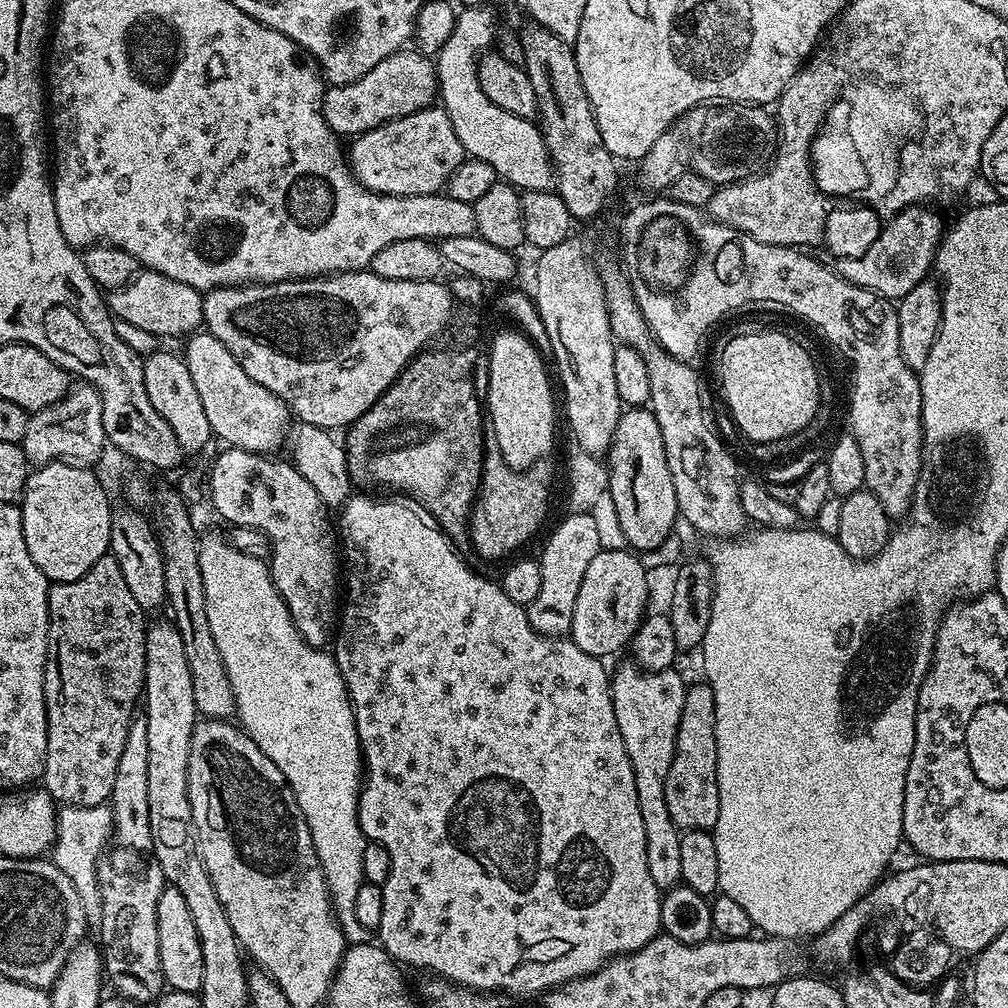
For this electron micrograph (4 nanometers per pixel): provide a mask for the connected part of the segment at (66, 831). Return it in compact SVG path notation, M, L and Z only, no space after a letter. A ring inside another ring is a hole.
M63 805L57 811L56 840L52 847L52 861L73 883L81 899L83 914L90 928L101 920L101 896L97 890L96 862L112 833L112 810L109 805L98 807L70 807Z

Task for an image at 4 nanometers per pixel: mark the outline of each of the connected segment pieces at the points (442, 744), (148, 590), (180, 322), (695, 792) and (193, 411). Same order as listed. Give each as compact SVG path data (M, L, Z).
M353 494L353 496L352 496L352 497L350 497L350 499L349 499L349 500L347 500L347 502L346 502L346 503L344 503L344 506L343 506L343 509L342 509L342 511L341 511L341 512L340 512L340 513L339 513L339 516L340 516L340 515L341 515L341 516L340 516L340 520L339 520L339 516L338 516L338 536L339 536L339 539L340 539L340 540L341 540L341 541L342 541L342 560L343 560L343 563L344 563L344 564L345 564L345 565L346 565L346 580L347 580L347 576L348 576L348 601L346 601L346 602L345 602L345 604L344 604L344 601L343 601L343 604L342 604L342 611L341 611L341 612L340 612L340 613L339 613L339 616L338 616L338 631L337 631L337 632L336 632L336 633L335 633L335 636L334 636L334 645L335 645L335 644L336 644L336 648L335 648L335 647L334 647L334 655L335 655L335 657L336 657L336 665L337 665L337 666L338 666L338 670L339 670L339 671L340 671L340 673L341 673L341 674L342 674L342 678L343 678L343 679L344 679L344 685L345 685L345 686L346 686L346 690L347 690L347 691L348 691L348 696L349 696L349 697L350 697L350 698L351 698L351 700L352 700L352 709L353 709L353 710L354 710L354 718L355 718L355 719L356 719L356 729L357 729L357 730L358 730L358 738L359 738L359 739L360 739L360 750L361 750L361 752L363 752L363 753L364 753L364 770L365 770L365 773L366 773L366 779L365 779L365 780L364 780L364 781L363 781L363 784L362 784L362 787L361 787L361 789L360 789L360 805L359 805L359 806L358 806L358 822L359 822L359 823L360 823L360 828L361 828L361 829L362 829L362 830L363 830L363 832L364 832L364 839L365 839L365 841L368 841L368 842L375 842L375 843L377 843L377 844L381 844L381 846L383 846L383 848L384 848L384 849L385 849L385 850L386 850L386 854L390 854L390 874L389 874L389 875L388 875L388 877L387 877L387 878L386 878L386 882L385 882L385 883L384 883L384 884L383 884L383 886L382 886L382 887L383 887L383 889L384 889L384 893L383 893L383 894L382 894L382 922L381 922L381 923L380 923L380 926L379 926L379 929L378 929L378 943L379 943L379 945L380 945L380 947L381 947L381 948L385 948L385 949L386 949L386 951L388 951L388 954L389 954L389 956L391 956L391 957L392 957L392 959L393 959L393 960L395 960L395 961L396 961L396 963L397 963L397 965L400 965L400 966L405 966L405 965L404 965L404 964L409 964L409 966L410 966L410 967L412 967L412 968L432 968L432 969L428 969L428 970L431 970L431 971L432 971L432 972L433 972L433 973L435 973L435 975L438 975L438 976L443 976L443 977L444 977L444 979L445 979L445 980L451 980L451 981L452 981L452 983L453 983L453 984L460 984L460 985L462 985L462 986L463 986L463 988L470 988L470 989L472 989L472 991L473 991L473 992L482 992L482 993L485 993L485 994L505 994L505 993L504 993L504 992L509 992L509 994L510 994L510 995L512 995L512 996L536 996L536 995L537 995L537 996L536 996L536 997L539 997L539 996L540 996L540 995L541 995L541 994L543 994L543 993L546 993L546 992L551 992L551 991L552 991L552 989L554 989L554 988L558 988L558 987L560 987L560 985L561 985L561 984L569 984L569 983L570 983L570 981L571 981L571 980L576 980L576 979L578 979L578 977L579 977L579 976L589 976L589 974L591 974L591 973L592 973L592 972L597 972L597 971L598 971L598 969L600 969L600 968L601 968L601 967L602 967L602 966L603 966L603 964L607 964L607 963L608 963L608 961L610 961L610 960L615 960L615 959L616 959L616 957L618 957L618 956L627 956L627 955L629 955L629 954L631 954L631 953L634 953L634 952L637 952L637 951L638 951L638 950L642 950L642 946L646 946L646 945L647 945L647 944L649 944L649 942L651 942L651 940L653 940L653 938L655 938L655 937L656 937L656 936L658 936L658 935L661 935L661 932L662 932L662 929L661 929L661 926L660 926L660 902L661 902L661 899L662 899L662 889L660 889L660 887L659 887L659 886L658 886L658 885L656 885L656 883L655 883L655 882L654 882L654 878L650 878L650 866L646 866L646 826L642 826L642 810L638 810L638 786L634 786L634 770L633 770L633 769L632 769L632 767L631 767L631 766L630 766L630 758L629 758L629 757L628 757L628 755L627 755L627 754L626 754L626 746L625 746L625 745L624 745L624 743L623 743L623 742L622 742L622 734L621 734L621 733L620 733L620 731L619 731L619 730L618 730L618 718L614 718L614 702L613 702L613 701L612 701L612 686L611 686L611 683L610 683L610 672L609 672L609 669L607 669L607 670L606 670L606 669L604 669L604 664L605 664L605 661L604 661L604 660L603 660L603 659L601 659L601 657L598 657L598 656L591 656L591 655L590 655L590 654L586 654L586 650L582 650L582 649L581 649L581 648L579 648L579 646L577 646L577 644L575 644L575 643L574 643L574 642L573 642L573 640L571 640L571 639L570 639L570 638L561 638L561 637L559 637L559 636L545 636L545 635L544 635L544 633L543 633L543 632L535 632L535 630L534 630L534 629L532 629L532 627L531 627L531 626L530 626L530 622L529 622L529 621L528 621L528 613L527 613L527 611L526 611L526 608L525 608L525 605L523 605L523 604L519 604L519 603L518 603L518 602L510 602L510 598L506 598L506 594L505 594L505 593L504 593L504 592L503 592L503 591L502 591L502 589L501 589L501 588L500 588L500 585L499 585L499 583L496 583L496 582L493 582L493 581L492 581L492 584L491 584L491 582L490 582L490 581L488 581L488 580L483 580L483 578L482 578L482 577L480 577L480 576L479 576L479 574L478 574L478 573L476 573L476 572L475 572L475 570L474 570L474 569L472 569L472 568L471 568L471 566L470 566L470 565L468 565L468 564L467 564L467 562L466 562L466 561L464 561L464 560L463 560L463 558L462 558L462 557L460 557L460 556L459 556L459 554L458 554L458 553L456 553L456 552L459 552L459 551L457 551L457 549L456 549L456 548L455 548L455 547L454 547L454 545L453 545L453 543L452 543L452 541L451 541L451 540L449 540L449 539L448 539L448 537L447 537L447 536L445 536L445 535L444 535L444 533L443 533L443 532L441 532L441 531L440 531L440 529L439 529L439 528L437 528L437 527L436 527L436 525L435 525L435 523L433 523L433 521L432 521L432 520L431 520L431 519L428 519L428 518L425 518L425 517L424 517L424 516L423 516L423 515L422 515L422 512L421 512L421 509L420 509L420 508L419 508L419 507L417 507L417 505L416 505L416 504L415 504L415 503L412 503L412 502L409 502L409 501L408 501L408 500L407 500L407 499L404 499L404 498L396 498L396 499L400 499L400 500L375 500L375 498L374 498L374 497L372 497L372 496L364 496L364 495L368 495L368 494Z
M117 507L112 514L110 538L111 555L116 557L118 566L122 566L122 578L126 578L126 586L130 594L142 606L145 614L152 614L155 608L164 608L168 595L166 594L166 570L164 569L164 555L160 549L160 541L153 527L146 524L144 517L139 516L131 507Z
M141 270L137 276L134 277L126 286L109 291L106 296L106 303L108 305L109 312L119 322L130 322L130 326L139 326L140 329L146 330L150 334L154 334L158 338L164 338L164 336L181 336L181 338L187 338L197 331L203 325L204 322L204 296L197 288L191 288L186 286L186 282L174 282L174 278L166 278L166 274L158 274L157 272L149 272L147 270Z
M707 682L689 683L687 689L682 722L678 722L674 762L670 762L670 770L666 774L666 810L670 810L670 818L674 818L677 828L686 832L707 832L715 829L720 805L714 694Z
M157 350L147 353L143 357L144 381L146 382L146 394L150 402L162 418L166 418L170 430L174 430L174 438L178 438L178 446L181 453L200 452L208 443L214 440L209 419L206 418L205 407L202 406L201 396L190 376L190 371L183 359L172 352Z

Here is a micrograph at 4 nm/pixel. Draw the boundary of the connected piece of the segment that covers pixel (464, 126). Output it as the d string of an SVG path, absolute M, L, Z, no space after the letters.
M487 6L479 8L464 8L456 17L453 33L442 46L440 52L434 56L436 65L436 87L438 100L445 114L450 118L450 126L454 126L454 134L458 134L458 142L462 142L465 153L471 159L490 162L494 166L497 177L503 183L511 184L517 190L524 192L546 192L553 187L554 169L552 156L544 141L544 133L533 121L518 118L510 114L510 110L502 110L502 106L494 106L486 94L482 94L482 86L478 80L476 66L478 54L493 47L492 39L496 36L496 16Z

